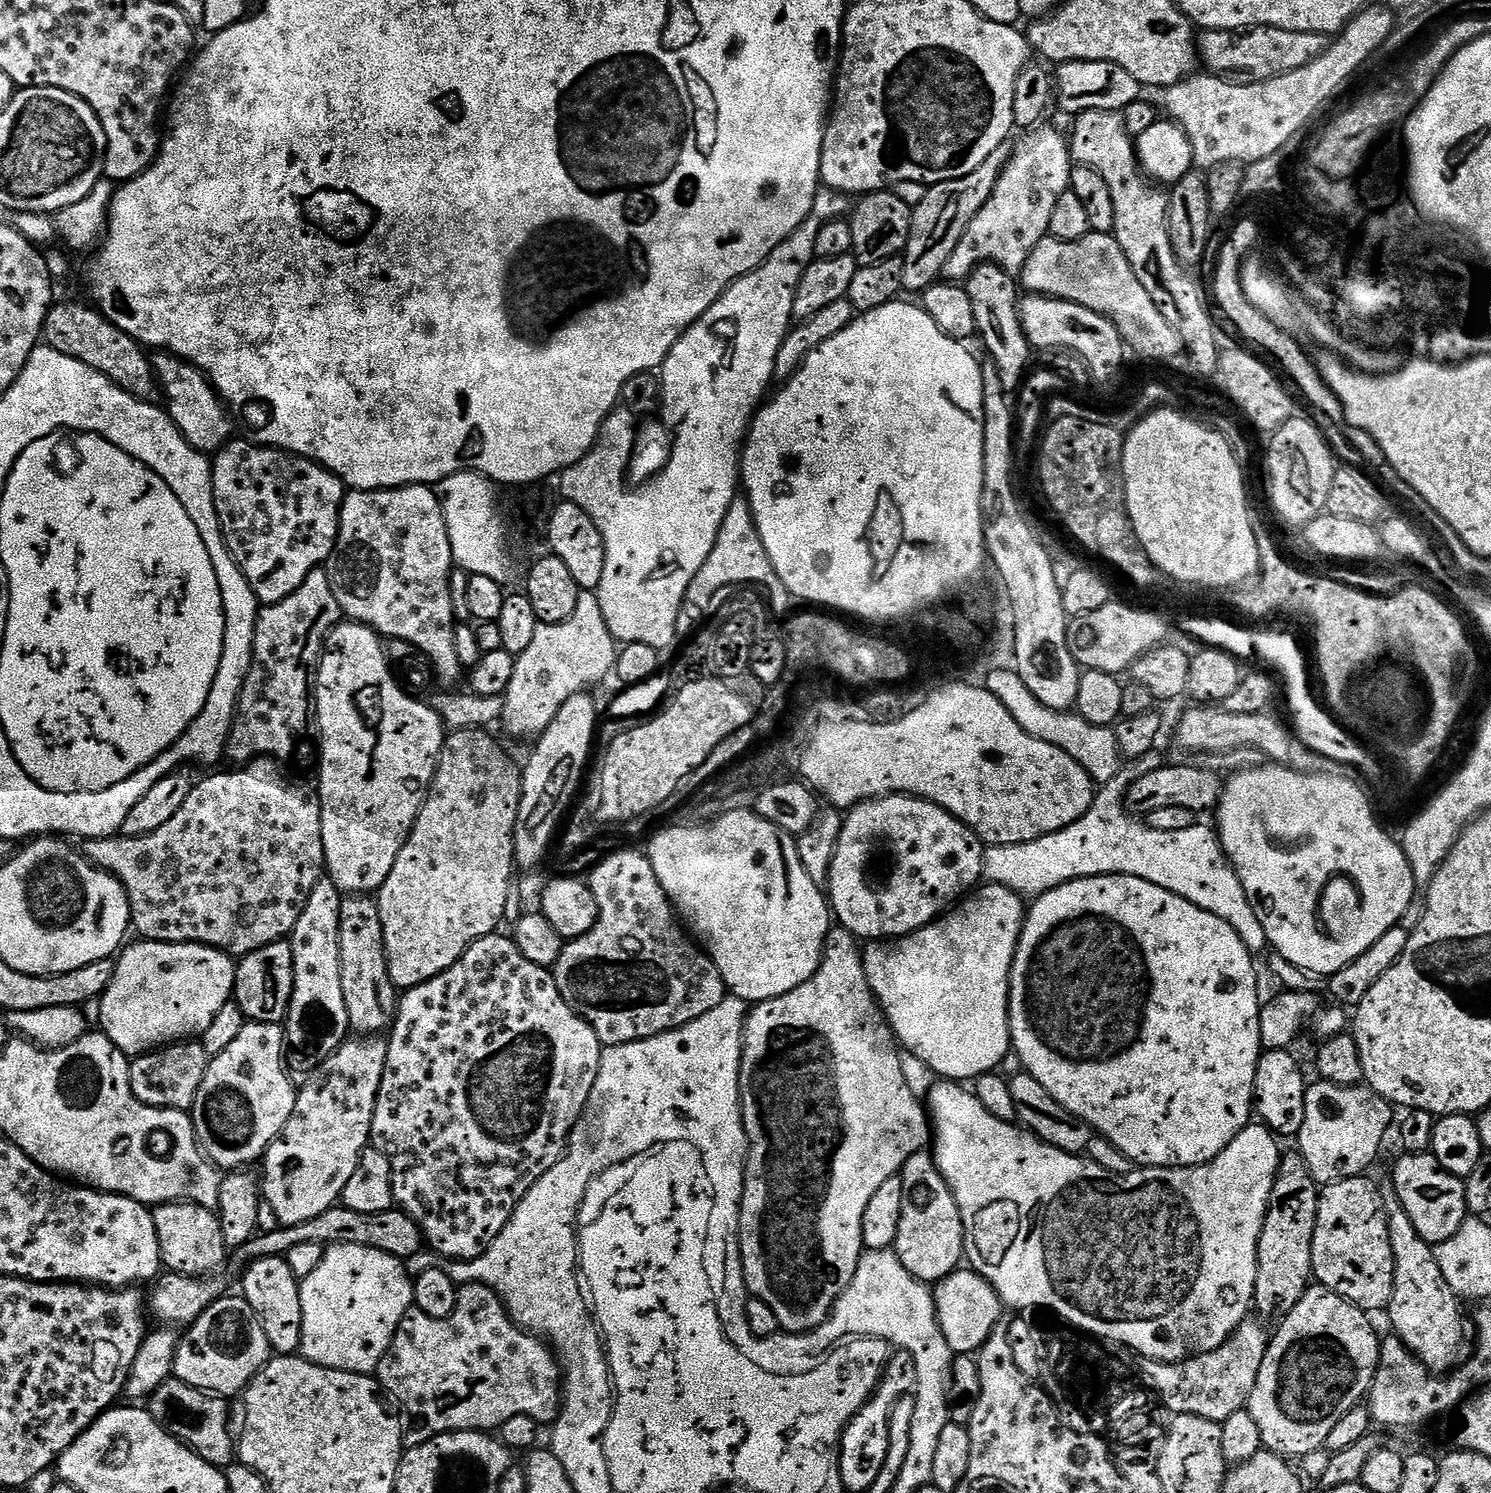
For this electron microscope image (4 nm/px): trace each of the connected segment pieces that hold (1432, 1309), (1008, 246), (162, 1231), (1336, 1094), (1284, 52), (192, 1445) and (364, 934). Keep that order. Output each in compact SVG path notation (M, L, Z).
M1385 1183L1380 1188L1380 1196L1384 1199L1384 1213L1388 1219L1390 1250L1396 1259L1394 1290L1386 1309L1386 1315L1392 1319L1391 1331L1427 1366L1429 1373L1447 1373L1457 1367L1461 1359L1460 1347L1464 1344L1461 1301L1442 1276L1433 1245L1425 1242L1422 1234L1414 1230L1410 1214L1402 1210L1402 1202L1392 1183Z
M1037 127L1019 145L1015 145L1012 159L998 178L994 194L978 210L978 214L966 226L966 234L954 246L954 254L946 258L943 279L948 282L967 281L968 275L980 264L997 264L1016 274L1023 268L1030 250L1048 235L1050 213L1054 202L1069 191L1074 161L1069 141L1056 128Z
M173 1202L158 1204L151 1209L154 1230L158 1234L161 1265L179 1276L211 1276L225 1267L230 1256L227 1242L222 1238L220 1217L213 1209L197 1204Z
M1320 1080L1308 1085L1306 1118L1298 1137L1298 1155L1306 1162L1317 1185L1333 1184L1346 1178L1365 1175L1376 1160L1388 1127L1393 1127L1393 1105L1367 1086L1331 1084Z
M1210 28L1198 36L1198 60L1209 73L1231 80L1234 84L1257 84L1294 70L1302 70L1314 58L1324 53L1330 43L1323 32L1299 32L1281 28L1249 28L1247 30L1218 30Z
M175 1378L167 1380L150 1398L150 1411L154 1419L175 1440L180 1440L198 1458L210 1462L210 1466L227 1470L238 1456L238 1444L234 1439L234 1424L228 1421L229 1401L223 1396L203 1392Z
M348 894L340 901L340 921L338 922L338 950L342 970L342 998L346 998L348 1026L356 1034L380 1034L393 1023L398 1007L398 989L392 985L388 973L388 959L384 953L384 935L380 905L371 895Z

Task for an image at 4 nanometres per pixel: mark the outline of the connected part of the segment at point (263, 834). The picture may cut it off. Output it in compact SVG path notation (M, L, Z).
M271 758L249 760L247 764L237 767L236 772L220 772L217 776L208 776L204 781L193 783L190 798L154 834L145 836L107 836L101 840L84 840L82 851L91 864L96 864L104 872L116 878L126 890L130 910L132 911L131 927L137 937L146 940L157 940L163 944L204 944L208 948L217 948L227 956L243 958L254 950L262 950L262 946L270 946L279 940L288 940L294 926L298 926L298 918L302 918L302 910L310 898L310 890L325 875L324 851L322 850L322 810L320 798L315 787L307 788L304 784L295 784L290 777L284 776L285 769Z

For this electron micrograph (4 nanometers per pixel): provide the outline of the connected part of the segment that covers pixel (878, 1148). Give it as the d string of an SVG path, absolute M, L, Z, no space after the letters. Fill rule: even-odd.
M833 927L824 939L824 959L809 980L790 994L770 998L755 1005L744 1021L744 1045L740 1059L740 1109L744 1112L744 1129L748 1135L748 1160L744 1164L744 1193L740 1199L740 1257L744 1267L744 1287L755 1299L766 1302L778 1317L785 1332L809 1332L832 1315L836 1300L850 1286L865 1251L862 1242L862 1214L870 1197L882 1187L886 1178L900 1175L906 1158L930 1144L930 1117L921 1097L910 1094L902 1074L901 1049L896 1034L888 1024L864 969L861 941L850 930Z

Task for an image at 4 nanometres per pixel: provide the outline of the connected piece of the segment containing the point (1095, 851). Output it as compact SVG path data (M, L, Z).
M1152 756L1125 763L1119 774L1097 791L1084 817L1054 834L1046 834L1034 842L985 847L983 879L989 884L1006 886L1022 898L1035 898L1072 880L1091 876L1142 878L1222 918L1253 954L1260 954L1263 948L1269 947L1266 930L1262 930L1262 922L1258 922L1258 914L1250 906L1246 890L1220 845L1219 835L1213 829L1211 832L1203 828L1200 822L1190 830L1154 830L1128 811L1128 787L1157 767Z

